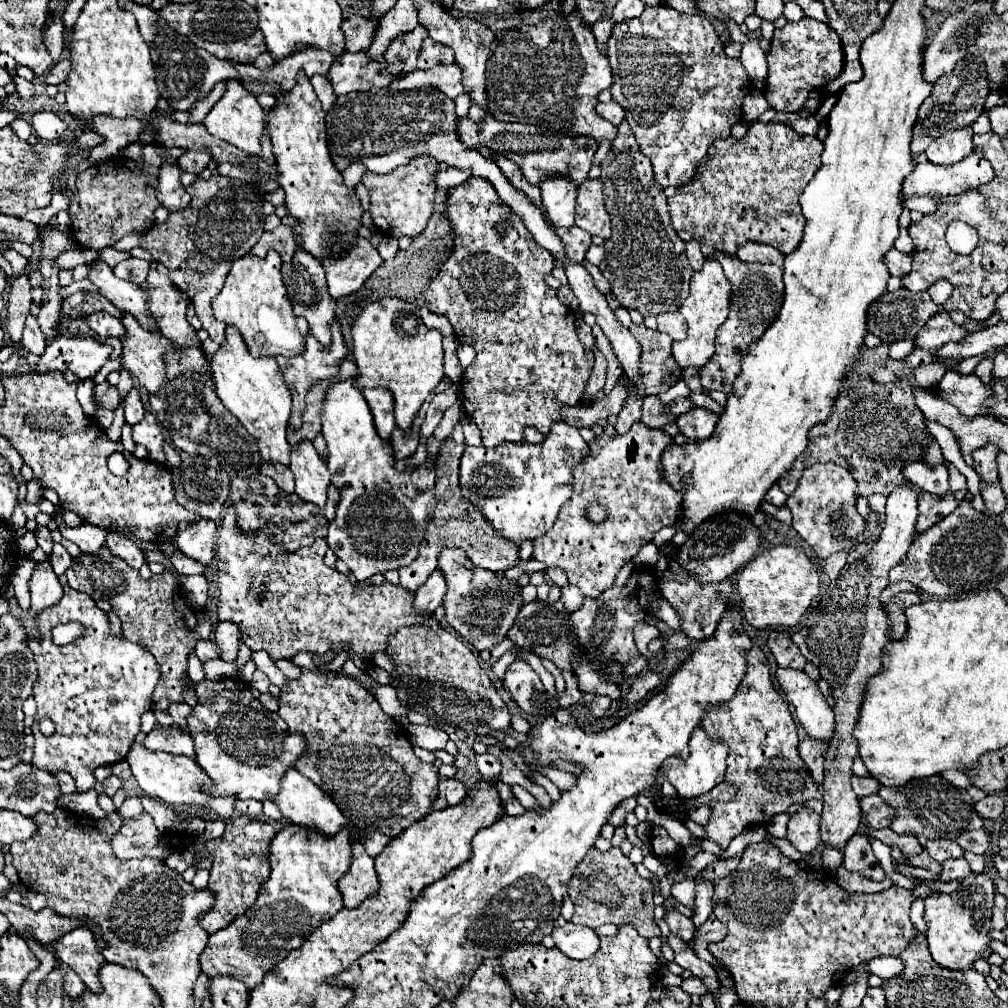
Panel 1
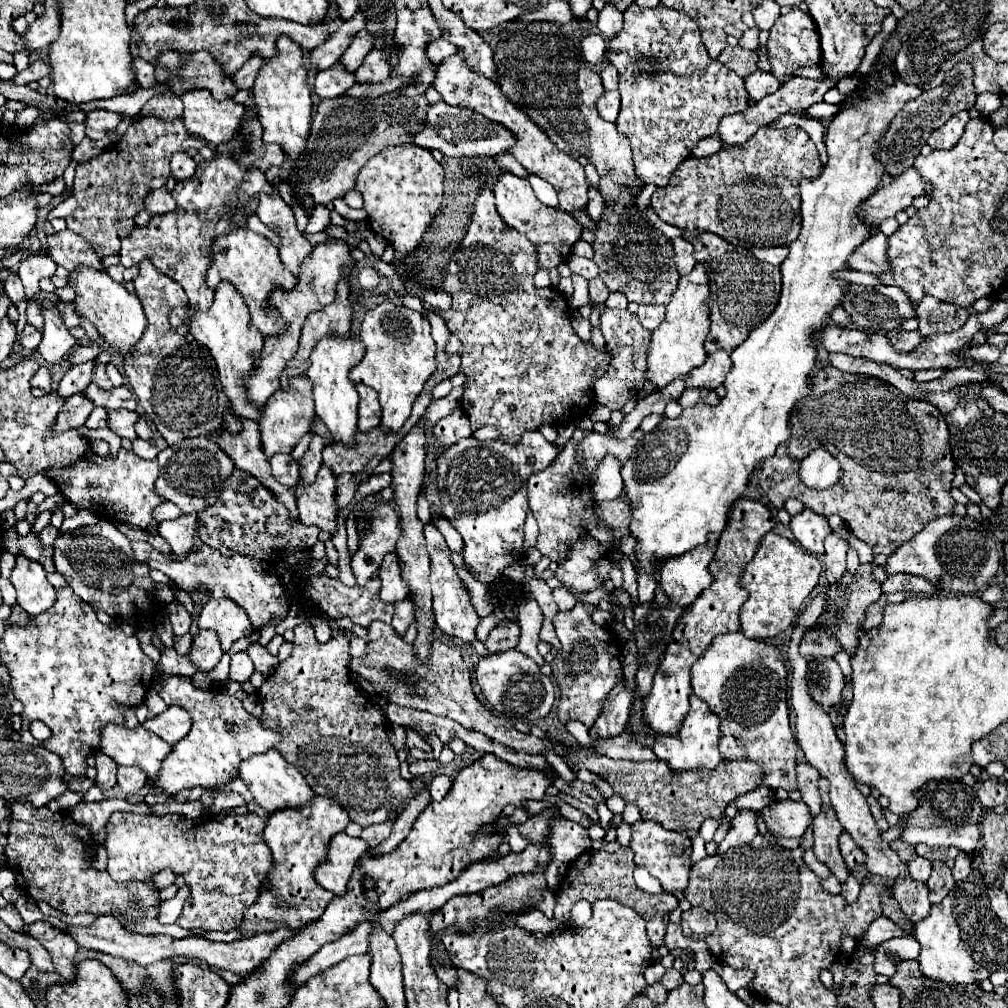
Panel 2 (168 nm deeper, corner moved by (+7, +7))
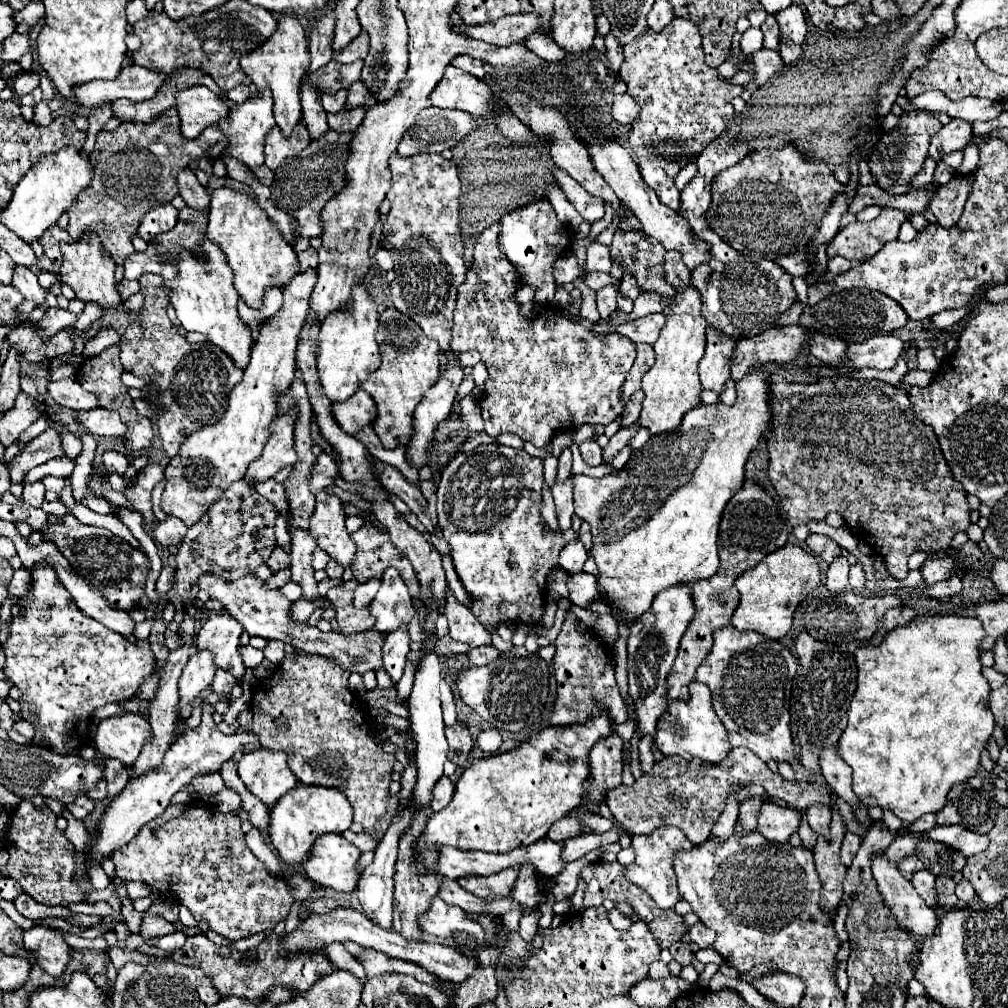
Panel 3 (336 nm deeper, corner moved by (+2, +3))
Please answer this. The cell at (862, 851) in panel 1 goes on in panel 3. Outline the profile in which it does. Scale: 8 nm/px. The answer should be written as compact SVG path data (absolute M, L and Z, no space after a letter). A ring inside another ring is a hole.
M848 832L844 836L844 842L842 842L842 864L844 866L850 866L852 864L852 858L856 856L856 852L860 848L860 842L862 842L862 838L856 836L856 834L850 834Z

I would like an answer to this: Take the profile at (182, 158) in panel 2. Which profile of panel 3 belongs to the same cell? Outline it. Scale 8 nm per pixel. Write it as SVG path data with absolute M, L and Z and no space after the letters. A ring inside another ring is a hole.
M182 170L178 174L178 188L180 188L180 196L186 202L186 206L196 208L196 210L204 210L210 204L210 192L206 186L200 186L198 178L194 176L192 170Z

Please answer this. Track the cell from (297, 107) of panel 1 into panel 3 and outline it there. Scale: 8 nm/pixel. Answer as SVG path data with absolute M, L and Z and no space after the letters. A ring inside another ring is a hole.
M284 14L278 20L278 28L272 32L272 36L260 44L256 50L248 52L240 58L242 70L252 78L258 90L270 88L274 96L274 118L276 124L282 128L284 136L292 132L292 126L296 126L302 120L300 112L300 80L306 74L306 66L310 64L308 56L308 42L302 24L292 16Z

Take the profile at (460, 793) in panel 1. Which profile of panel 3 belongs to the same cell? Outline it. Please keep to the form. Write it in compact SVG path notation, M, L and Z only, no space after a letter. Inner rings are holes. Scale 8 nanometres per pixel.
M442 776L442 778L436 782L436 788L432 790L432 796L434 796L434 798L432 798L430 808L432 808L434 812L446 808L448 802L452 800L452 794L454 794L454 784L452 784L446 776Z

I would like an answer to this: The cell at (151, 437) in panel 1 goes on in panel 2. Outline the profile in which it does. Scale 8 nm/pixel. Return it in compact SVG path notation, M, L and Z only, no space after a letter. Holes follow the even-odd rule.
M109 410L109 426L121 436L135 440L135 422L141 418L139 412L129 412L129 410Z

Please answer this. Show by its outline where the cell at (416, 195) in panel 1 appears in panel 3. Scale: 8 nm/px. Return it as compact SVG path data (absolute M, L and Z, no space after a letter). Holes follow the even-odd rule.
M392 154L390 172L392 188L386 198L392 208L382 228L380 244L394 258L396 278L390 284L392 304L398 312L410 316L426 336L438 340L440 350L450 350L456 294L468 270L460 232L458 168L442 154L420 154L408 160Z

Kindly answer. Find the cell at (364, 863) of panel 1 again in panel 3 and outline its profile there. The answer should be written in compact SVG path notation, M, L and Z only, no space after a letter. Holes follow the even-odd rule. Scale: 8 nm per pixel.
M322 834L312 844L312 852L304 862L304 872L310 880L336 892L352 892L358 884L354 870L360 850L340 834Z

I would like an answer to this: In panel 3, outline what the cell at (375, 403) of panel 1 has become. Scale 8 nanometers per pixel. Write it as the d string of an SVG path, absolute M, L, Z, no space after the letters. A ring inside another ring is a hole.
M358 390L354 396L350 396L344 402L334 402L332 404L332 416L344 428L348 434L356 434L362 426L372 424L376 418L376 404L368 392Z

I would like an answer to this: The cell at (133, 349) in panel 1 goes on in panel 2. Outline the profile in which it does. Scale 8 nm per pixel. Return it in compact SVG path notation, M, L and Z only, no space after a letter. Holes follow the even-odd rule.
M79 268L79 272L69 276L69 284L75 288L75 308L79 312L79 316L87 318L97 330L99 334L105 338L105 342L115 348L123 358L131 356L131 352L135 350L143 330L147 328L147 316L143 310L143 304L139 302L139 298L135 294L129 294L123 284L111 280L111 276L107 276L107 272L95 272L89 268Z

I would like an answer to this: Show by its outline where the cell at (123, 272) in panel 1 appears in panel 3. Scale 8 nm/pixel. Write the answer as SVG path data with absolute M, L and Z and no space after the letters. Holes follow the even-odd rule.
M122 280L120 284L118 284L118 292L120 292L120 298L126 302L132 294L136 294L140 290L140 284L138 284L138 280Z

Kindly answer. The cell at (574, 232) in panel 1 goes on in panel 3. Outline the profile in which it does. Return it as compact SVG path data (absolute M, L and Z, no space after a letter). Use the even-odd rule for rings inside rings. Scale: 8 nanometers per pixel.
M540 202L540 204L528 204L528 208L518 208L510 214L504 214L500 220L500 250L506 254L510 264L516 268L520 284L528 284L536 288L534 292L534 302L536 304L554 304L554 276L552 276L552 266L554 260L560 258L562 254L568 252L570 248L570 230L558 220L554 208L550 202Z

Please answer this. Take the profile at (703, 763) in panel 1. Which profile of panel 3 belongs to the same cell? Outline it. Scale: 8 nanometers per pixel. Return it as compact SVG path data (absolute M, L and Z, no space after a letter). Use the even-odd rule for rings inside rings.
M690 682L690 698L686 702L672 700L668 704L666 714L656 724L656 746L662 754L680 754L686 760L698 756L704 762L720 762L730 750L728 732L722 724L722 720L716 716L712 700L710 700L710 688L700 682Z

